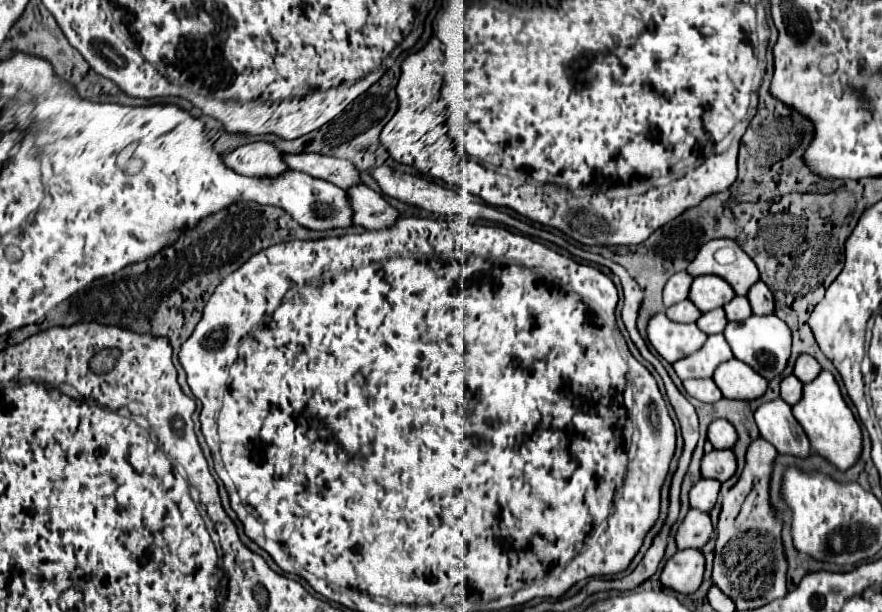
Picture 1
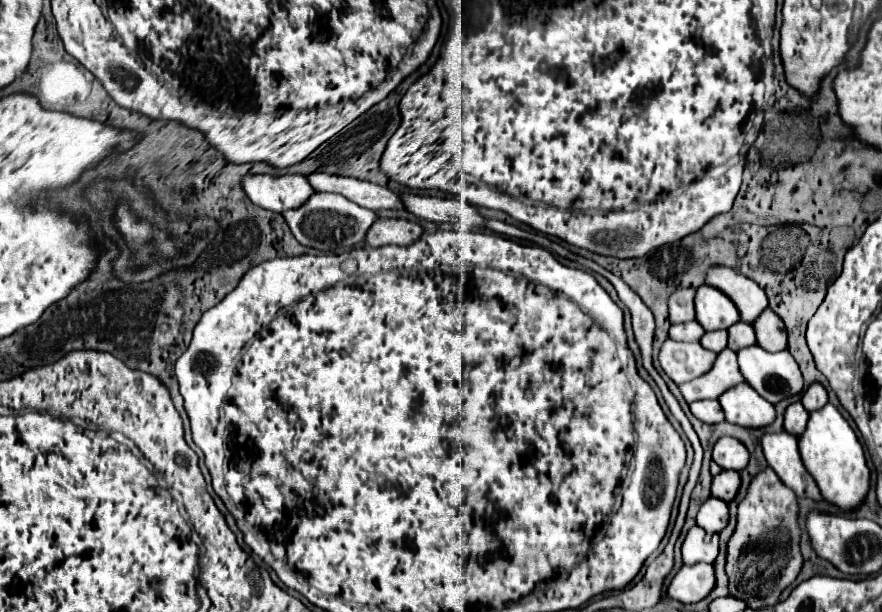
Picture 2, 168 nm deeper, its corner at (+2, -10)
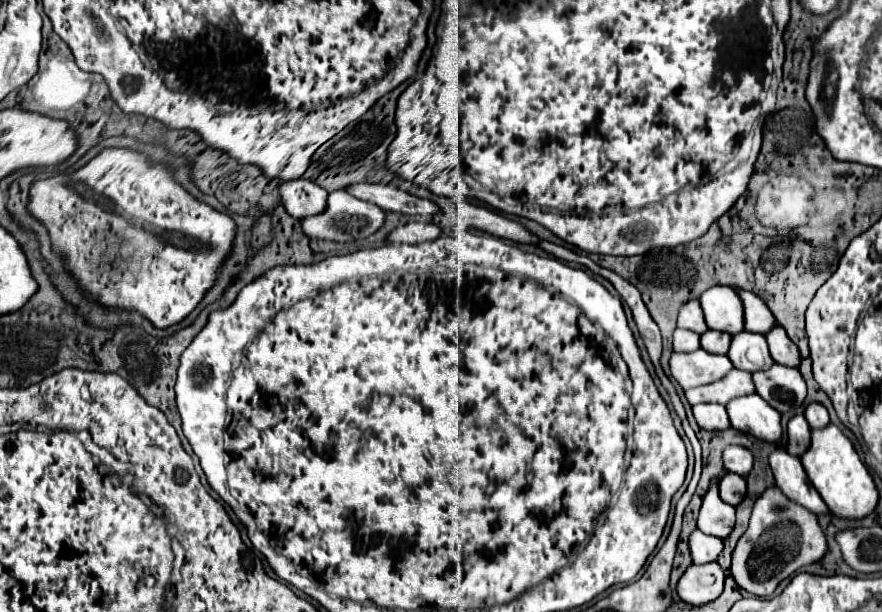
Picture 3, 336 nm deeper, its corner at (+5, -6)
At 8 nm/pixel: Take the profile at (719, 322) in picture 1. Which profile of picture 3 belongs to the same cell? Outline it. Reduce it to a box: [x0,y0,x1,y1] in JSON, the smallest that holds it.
[701,330,729,354]

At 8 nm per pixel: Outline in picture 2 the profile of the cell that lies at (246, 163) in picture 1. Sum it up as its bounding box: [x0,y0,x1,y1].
[242,174,314,212]

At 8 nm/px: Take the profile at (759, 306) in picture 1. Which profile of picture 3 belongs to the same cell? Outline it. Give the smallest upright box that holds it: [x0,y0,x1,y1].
[765,324,799,366]

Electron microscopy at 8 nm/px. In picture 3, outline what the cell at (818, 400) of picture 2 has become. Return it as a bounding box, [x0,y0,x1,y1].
[805,402,829,428]

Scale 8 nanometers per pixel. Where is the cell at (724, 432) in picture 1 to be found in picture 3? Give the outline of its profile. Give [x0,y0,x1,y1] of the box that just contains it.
[723,444,753,476]

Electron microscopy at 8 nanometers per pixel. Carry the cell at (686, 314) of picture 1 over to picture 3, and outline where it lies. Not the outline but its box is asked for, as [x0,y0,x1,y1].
[673,328,699,352]

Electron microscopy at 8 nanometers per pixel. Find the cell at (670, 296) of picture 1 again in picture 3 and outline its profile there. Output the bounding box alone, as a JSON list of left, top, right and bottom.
[677,300,707,332]

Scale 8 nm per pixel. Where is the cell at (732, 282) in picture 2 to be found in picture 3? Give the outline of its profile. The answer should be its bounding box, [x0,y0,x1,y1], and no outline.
[733,288,775,334]

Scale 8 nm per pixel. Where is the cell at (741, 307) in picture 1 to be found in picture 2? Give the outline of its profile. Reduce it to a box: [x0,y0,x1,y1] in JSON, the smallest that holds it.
[728,322,756,352]

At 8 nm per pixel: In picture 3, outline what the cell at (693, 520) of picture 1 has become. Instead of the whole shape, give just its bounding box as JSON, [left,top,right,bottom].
[689,530,723,564]

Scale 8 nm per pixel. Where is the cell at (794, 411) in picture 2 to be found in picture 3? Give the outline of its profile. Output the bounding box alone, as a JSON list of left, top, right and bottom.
[787,414,809,456]

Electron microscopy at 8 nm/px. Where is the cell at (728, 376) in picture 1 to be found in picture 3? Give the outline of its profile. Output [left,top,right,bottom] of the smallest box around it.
[725,394,781,442]

